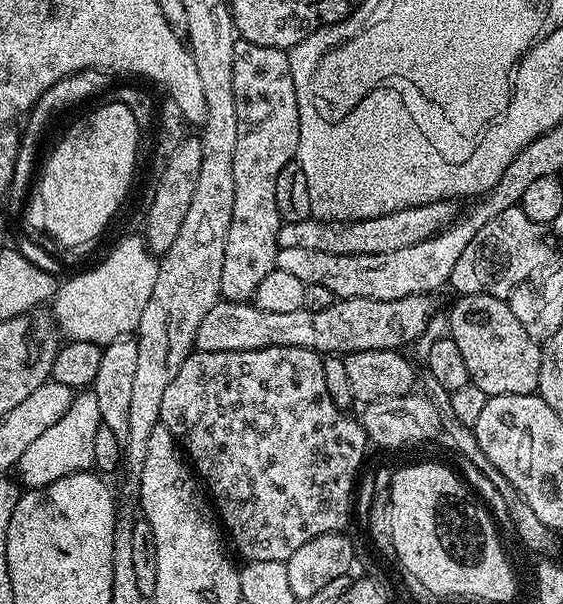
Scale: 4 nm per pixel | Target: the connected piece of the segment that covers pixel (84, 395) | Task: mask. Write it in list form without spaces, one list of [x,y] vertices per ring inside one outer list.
[[[80,392],[73,397],[70,408],[58,424],[53,424],[22,452],[18,463],[19,481],[25,487],[37,490],[46,484],[54,484],[54,480],[62,480],[62,476],[82,474],[93,469],[94,435],[102,425],[98,412],[98,400],[91,392]]]

